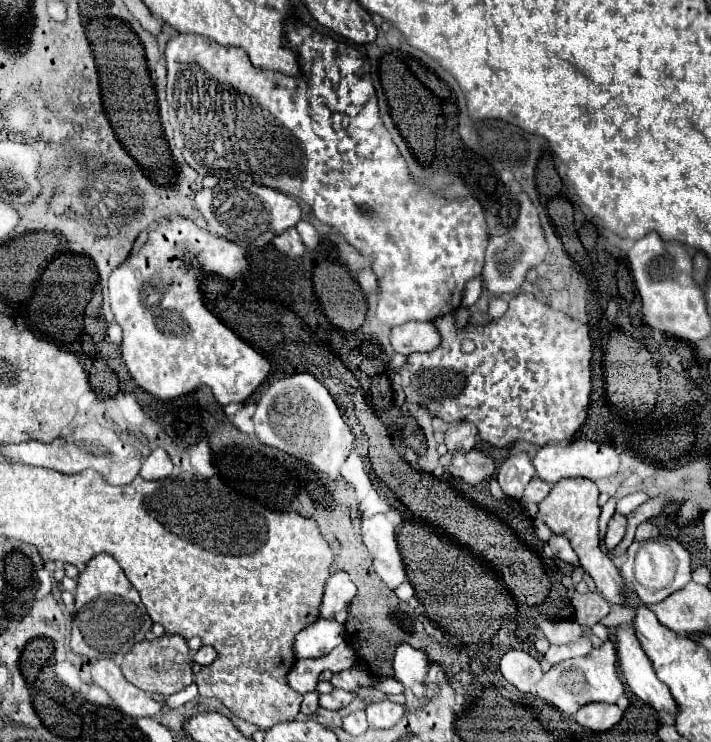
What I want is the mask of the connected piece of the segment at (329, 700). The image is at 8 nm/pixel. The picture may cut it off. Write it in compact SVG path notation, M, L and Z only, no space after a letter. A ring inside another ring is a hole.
M334 689L328 695L320 695L320 707L330 709L330 711L340 711L340 709L348 707L356 697L358 697L356 691L340 691L340 689Z

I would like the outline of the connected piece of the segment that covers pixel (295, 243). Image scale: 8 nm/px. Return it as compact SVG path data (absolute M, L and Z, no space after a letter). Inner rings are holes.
M294 227L288 229L288 231L284 231L284 233L280 233L280 235L276 235L272 239L272 245L282 255L286 255L288 259L300 259L306 253L304 243L302 243L302 239L300 239L300 235L298 235L298 231Z

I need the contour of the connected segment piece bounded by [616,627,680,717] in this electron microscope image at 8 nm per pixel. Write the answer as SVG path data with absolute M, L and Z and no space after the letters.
M632 629L616 631L618 639L618 659L624 683L636 693L644 703L648 703L658 713L666 713L676 717L680 713L678 703L674 701L670 689L654 675L650 659L642 653L638 639Z

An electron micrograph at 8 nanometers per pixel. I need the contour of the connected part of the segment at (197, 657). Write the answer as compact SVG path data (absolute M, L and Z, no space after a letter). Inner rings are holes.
M202 645L196 653L194 653L194 663L200 663L200 665L208 665L216 659L216 651L212 647L206 647Z

